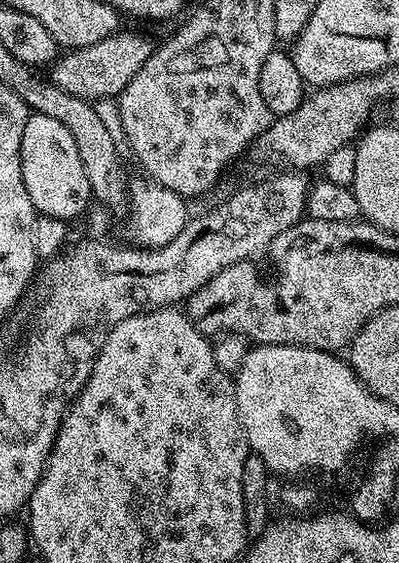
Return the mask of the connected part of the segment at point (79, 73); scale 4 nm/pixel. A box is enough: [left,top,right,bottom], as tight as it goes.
[50,29,156,101]

